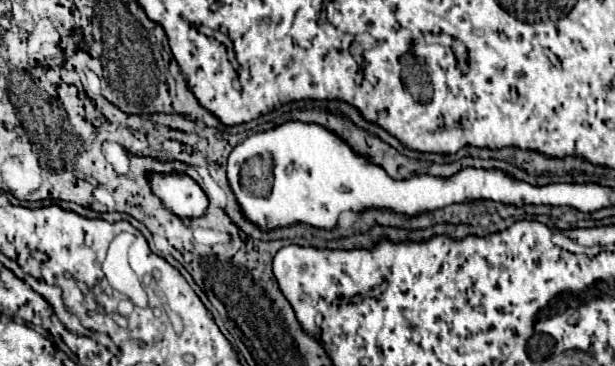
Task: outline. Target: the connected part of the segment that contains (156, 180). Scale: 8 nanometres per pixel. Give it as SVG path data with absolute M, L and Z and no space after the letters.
M149 172L145 178L151 184L151 192L161 200L161 204L181 220L199 218L207 214L209 198L191 176L175 172L173 174Z

